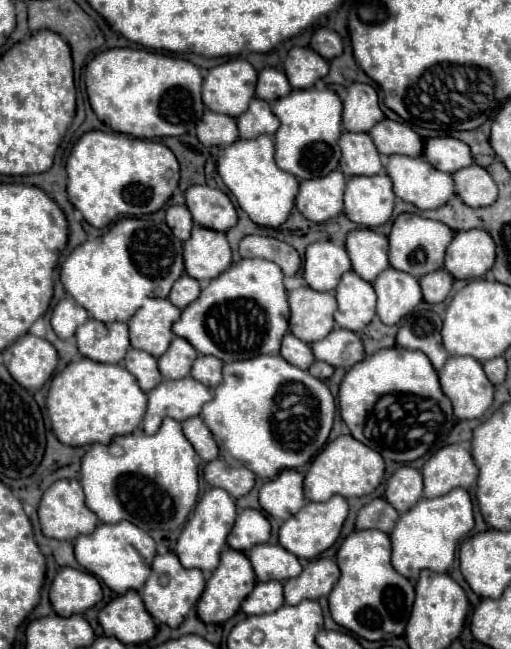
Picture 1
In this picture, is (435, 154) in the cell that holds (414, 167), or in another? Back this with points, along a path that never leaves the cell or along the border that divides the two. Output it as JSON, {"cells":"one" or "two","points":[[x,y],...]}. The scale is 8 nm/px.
{"cells":"two","points":[[423,155],[426,157],[426,160],[430,162],[432,166],[434,166],[436,170],[441,170],[442,172],[447,172],[448,174],[452,175]]}

